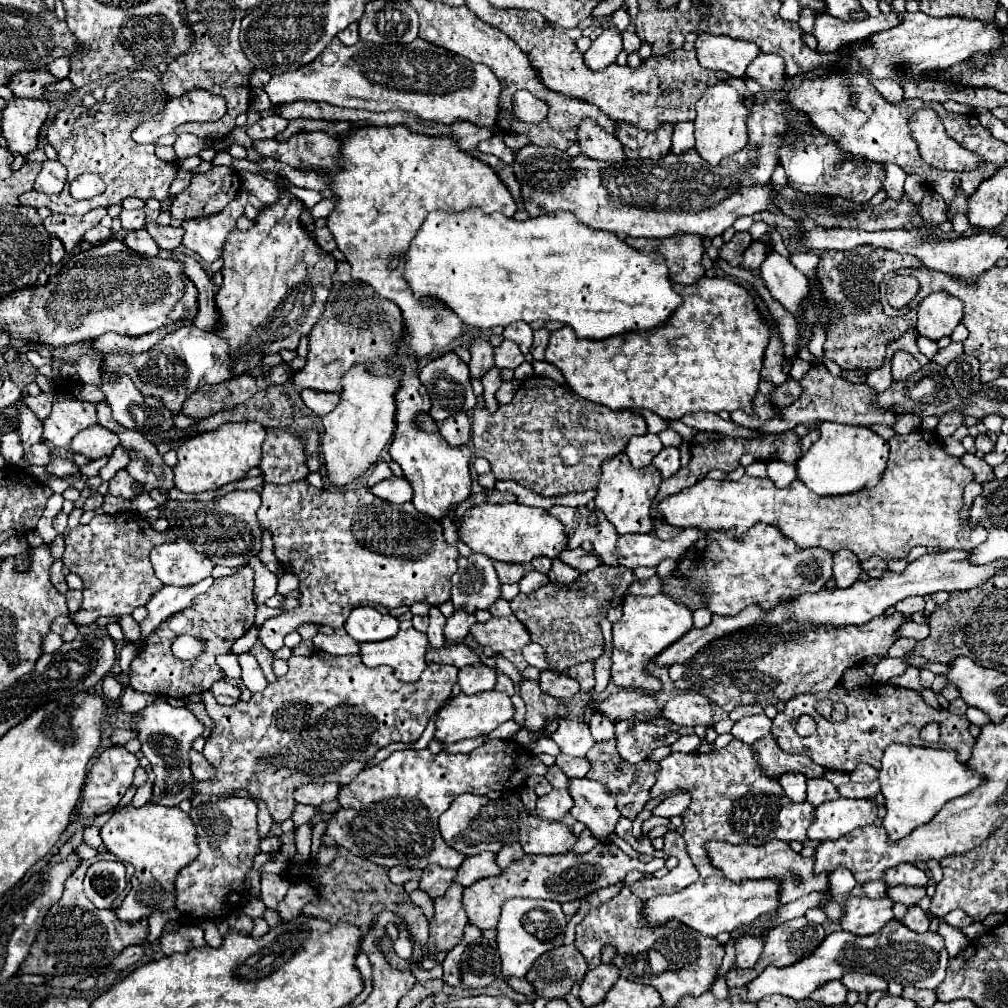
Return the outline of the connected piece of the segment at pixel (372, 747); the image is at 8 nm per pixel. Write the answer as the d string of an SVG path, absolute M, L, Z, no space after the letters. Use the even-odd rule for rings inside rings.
M313 652L311 656L291 656L287 662L289 672L277 682L269 682L265 692L253 694L249 702L221 706L209 690L201 694L201 702L213 720L213 732L207 738L203 756L217 772L211 780L191 778L191 786L197 794L229 796L237 790L247 790L251 796L261 798L267 804L275 824L291 818L295 810L293 792L299 786L311 782L351 784L351 780L367 766L367 762L375 758L375 754L387 744L417 742L429 718L451 696L451 688L457 682L457 668L447 664L429 664L417 682L405 684L395 678L389 666L365 668L357 654L333 656L327 652Z

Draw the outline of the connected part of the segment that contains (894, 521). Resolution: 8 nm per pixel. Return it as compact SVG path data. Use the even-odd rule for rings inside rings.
M917 430L917 432L911 432L911 434L907 434L907 436L895 434L895 436L889 440L889 448L891 448L891 454L889 454L889 460L887 460L885 476L879 480L879 484L877 484L875 488L869 488L869 490L863 488L861 492L843 494L843 496L819 496L819 494L811 492L801 480L793 480L787 488L777 488L769 478L751 478L751 476L747 476L747 474L745 474L743 478L739 478L739 480L729 480L729 478L725 478L725 480L709 480L709 478L703 478L703 480L699 480L697 484L693 484L691 488L685 488L685 490L681 490L679 494L673 494L673 496L667 496L665 500L661 500L661 502L657 504L655 514L651 514L651 518L659 516L663 522L667 522L667 524L671 524L671 526L675 526L675 528L697 528L697 530L701 530L703 534L709 534L709 530L711 530L711 532L713 532L713 530L735 530L735 538L741 538L753 524L759 524L759 522L761 522L761 524L769 524L769 526L779 528L781 534L783 534L785 538L793 540L793 542L795 542L797 546L801 546L801 548L825 548L825 550L829 550L829 552L837 552L837 550L841 550L841 548L847 548L847 550L851 550L859 560L865 560L865 558L871 558L871 556L879 556L879 558L883 558L885 562L891 560L891 558L907 558L909 550L915 548L915 546L925 546L925 548L929 548L929 552L939 552L939 550L953 550L953 548L975 548L975 546L979 546L981 542L985 542L987 532L985 532L983 526L971 528L969 522L967 522L967 524L961 524L961 520L959 520L959 510L963 508L963 488L973 480L973 474L961 464L959 458L949 456L949 454L941 448L941 442L939 442L939 438L937 438L935 434L931 434L931 432L927 432L927 430Z

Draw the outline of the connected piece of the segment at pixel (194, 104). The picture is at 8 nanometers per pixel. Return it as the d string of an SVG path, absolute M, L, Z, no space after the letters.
M193 88L185 96L169 98L165 108L153 116L153 120L141 122L133 132L133 140L139 144L153 144L159 136L173 132L185 122L215 122L227 112L223 96L205 92L203 88Z

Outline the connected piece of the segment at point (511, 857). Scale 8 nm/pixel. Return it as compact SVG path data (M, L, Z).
M515 842L515 844L511 844L511 846L501 848L501 852L497 852L497 856L495 856L495 862L497 862L497 866L507 868L511 862L519 860L521 856L525 856L525 852L523 852L521 844L519 844L519 842Z

